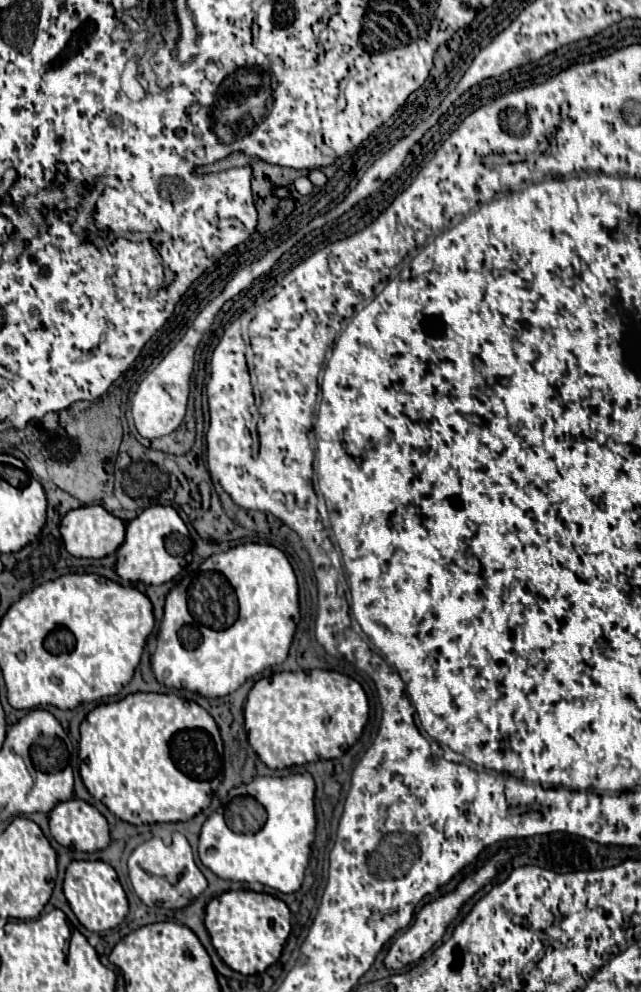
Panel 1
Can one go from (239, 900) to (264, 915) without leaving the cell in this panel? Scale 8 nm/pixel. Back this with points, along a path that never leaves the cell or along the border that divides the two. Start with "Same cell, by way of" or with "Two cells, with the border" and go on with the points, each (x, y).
Same cell, by way of (254, 903)

